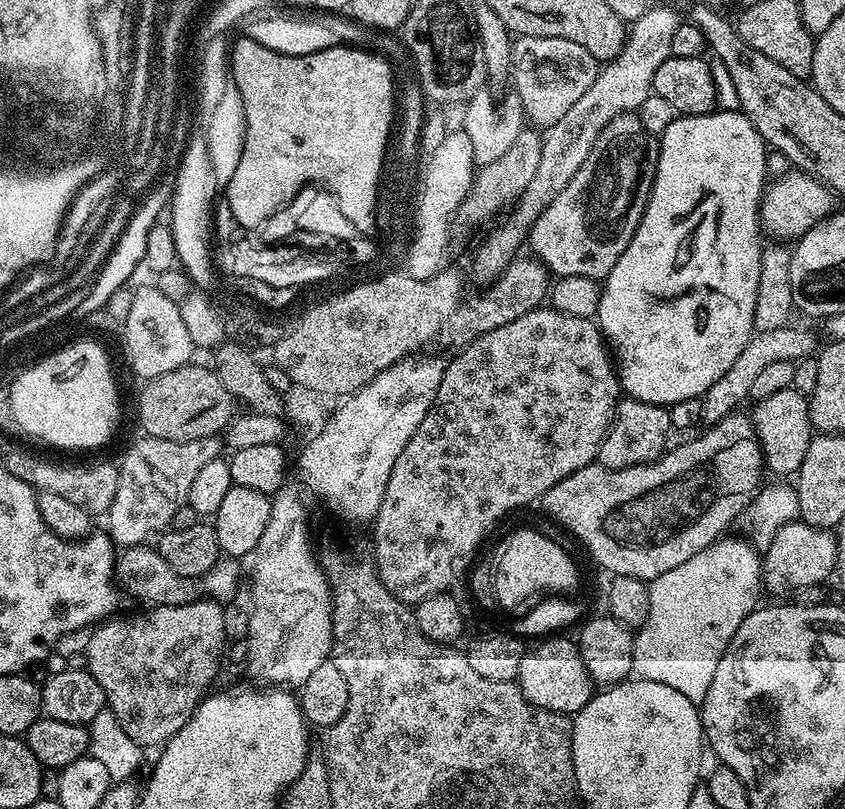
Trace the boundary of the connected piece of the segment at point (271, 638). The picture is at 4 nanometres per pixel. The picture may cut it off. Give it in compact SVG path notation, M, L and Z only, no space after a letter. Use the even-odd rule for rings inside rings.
M289 490L275 493L270 510L270 522L258 538L258 546L250 557L252 563L252 613L248 644L248 672L264 686L299 686L310 678L316 667L332 654L332 590L319 559L314 555L314 544L308 541L308 524L304 521L304 504Z

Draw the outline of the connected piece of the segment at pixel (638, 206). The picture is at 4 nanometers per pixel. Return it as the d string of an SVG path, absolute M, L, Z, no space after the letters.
M625 114L613 118L603 130L600 137L594 142L588 161L566 182L562 194L550 202L540 212L531 230L526 237L527 247L532 247L531 255L539 260L553 277L561 276L585 276L597 282L614 270L614 262L622 258L622 250L630 244L630 238L634 236L634 230L638 228L638 222L648 205L648 195L654 182L656 173L656 152L654 140L648 137L644 124L639 120L639 115Z

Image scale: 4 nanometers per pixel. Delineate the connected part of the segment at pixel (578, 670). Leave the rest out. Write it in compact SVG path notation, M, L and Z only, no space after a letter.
M560 638L545 639L537 643L540 645L536 652L529 651L524 655L516 680L524 697L536 708L561 714L575 714L582 710L582 706L586 706L586 702L590 702L594 695L594 681L586 670L577 641L556 639Z

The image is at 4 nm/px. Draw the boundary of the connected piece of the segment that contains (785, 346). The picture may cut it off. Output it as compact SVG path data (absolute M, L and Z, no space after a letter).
M785 326L778 330L766 330L765 332L756 332L748 345L734 358L734 366L714 382L704 391L702 397L702 421L705 425L711 426L725 420L726 417L733 415L737 411L736 404L749 399L748 391L754 383L757 374L766 366L771 366L774 362L795 362L811 357L817 351L818 343L808 332L799 332L793 326Z

